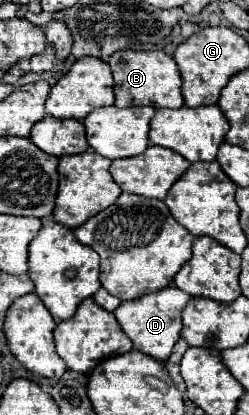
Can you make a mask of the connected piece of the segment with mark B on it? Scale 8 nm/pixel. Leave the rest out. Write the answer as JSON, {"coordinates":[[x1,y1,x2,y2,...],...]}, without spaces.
{"coordinates":[[122,50,114,52,108,58,108,64,114,74,114,94,116,106,152,106,152,108,182,108,182,76,172,60,164,52,138,52,138,50]]}

